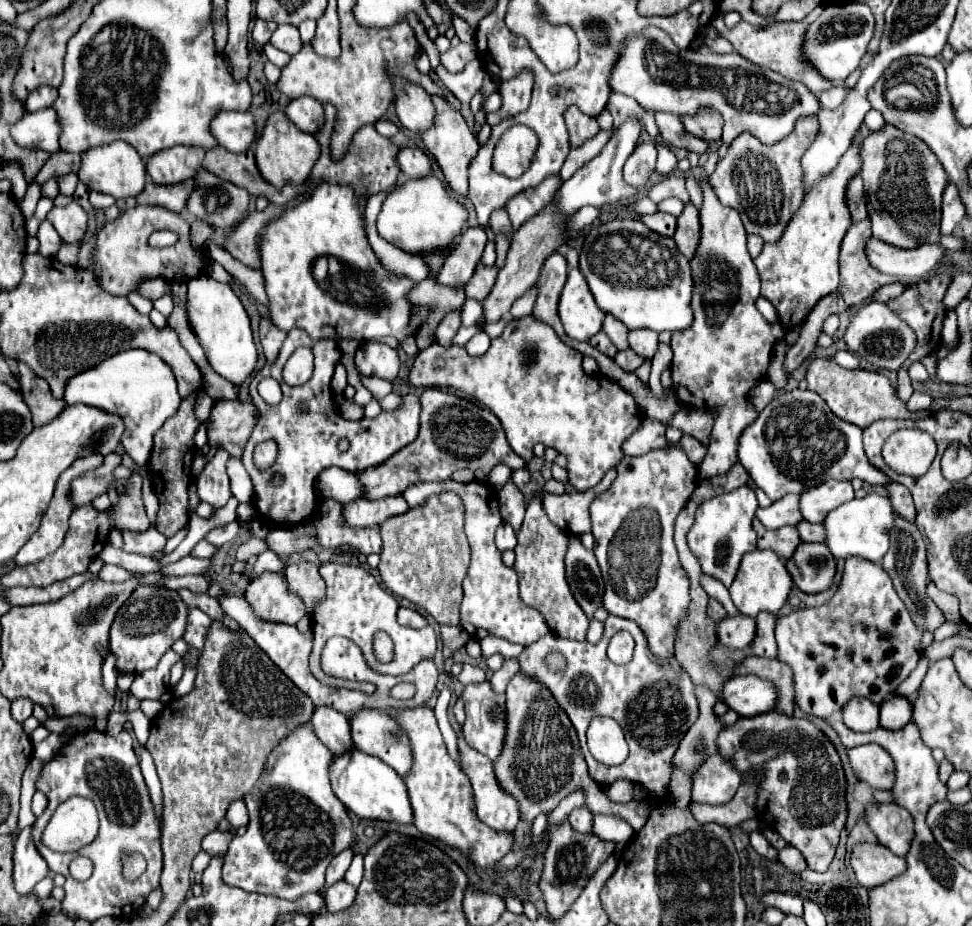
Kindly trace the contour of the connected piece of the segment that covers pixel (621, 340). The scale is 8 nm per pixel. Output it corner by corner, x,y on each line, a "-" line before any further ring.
606,315
604,319
604,325
602,325
602,331
612,339
612,343
616,345
616,349
626,349
628,347
628,341
626,341
626,333
628,333
628,327
624,327
624,323
620,323
616,317
612,315

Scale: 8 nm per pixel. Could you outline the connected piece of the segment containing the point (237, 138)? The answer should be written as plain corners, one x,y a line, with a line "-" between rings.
220,111
220,115
212,117
210,127
218,145
228,151
246,151
256,139
256,127
250,113

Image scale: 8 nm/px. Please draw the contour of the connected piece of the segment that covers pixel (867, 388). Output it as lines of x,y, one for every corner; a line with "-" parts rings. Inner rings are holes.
814,359
808,365
806,373
808,389
816,391
826,405
838,415
840,419
854,423
858,427
868,427
878,419
918,419
926,417
926,413
912,413
906,409
906,405
894,395
894,387
890,381
876,371
866,371
866,369
842,369
828,359

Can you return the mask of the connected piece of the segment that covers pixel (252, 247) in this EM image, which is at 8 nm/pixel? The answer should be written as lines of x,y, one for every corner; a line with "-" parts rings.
268,205
266,211
252,211
244,221
240,221
226,237
224,237
224,249
238,259
240,263
258,269
260,267
260,255
256,247
256,235
264,227
266,221
278,217
284,207

